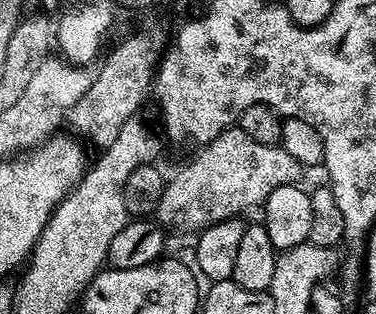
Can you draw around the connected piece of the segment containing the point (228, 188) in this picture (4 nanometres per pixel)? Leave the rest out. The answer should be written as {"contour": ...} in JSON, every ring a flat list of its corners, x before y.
{"contour":[[238,127,222,131,209,145,203,146,197,153,200,154,189,165,182,166,164,186,164,194,156,207,154,217,165,230,177,229,180,233,198,235,214,223,231,217,240,217,255,205,257,208,268,198,270,191,283,185,293,184,297,180,296,176,302,173,301,165,294,159,290,159,290,155,286,155,286,151,279,145,258,143]]}

